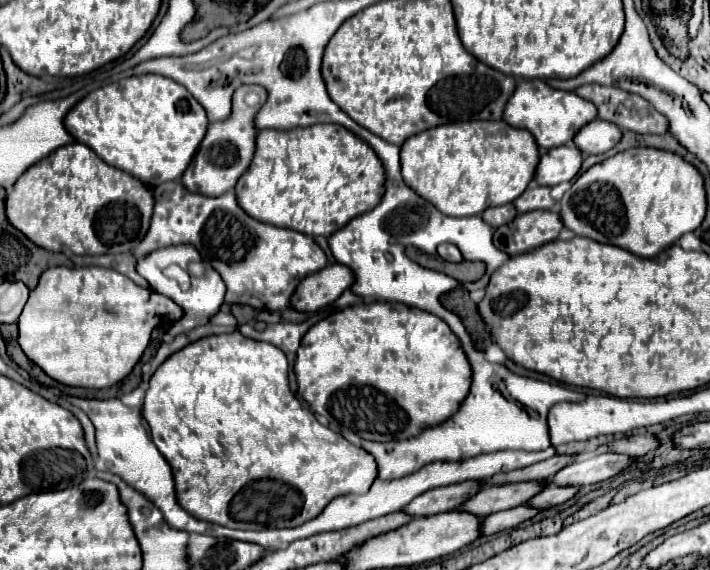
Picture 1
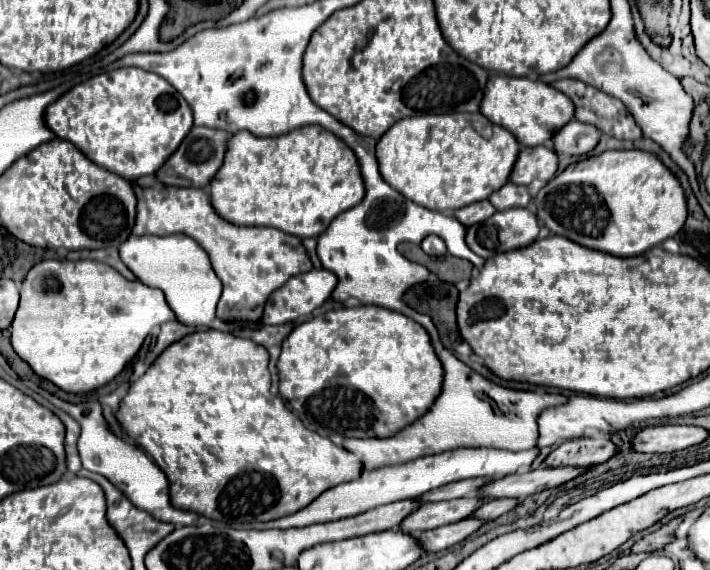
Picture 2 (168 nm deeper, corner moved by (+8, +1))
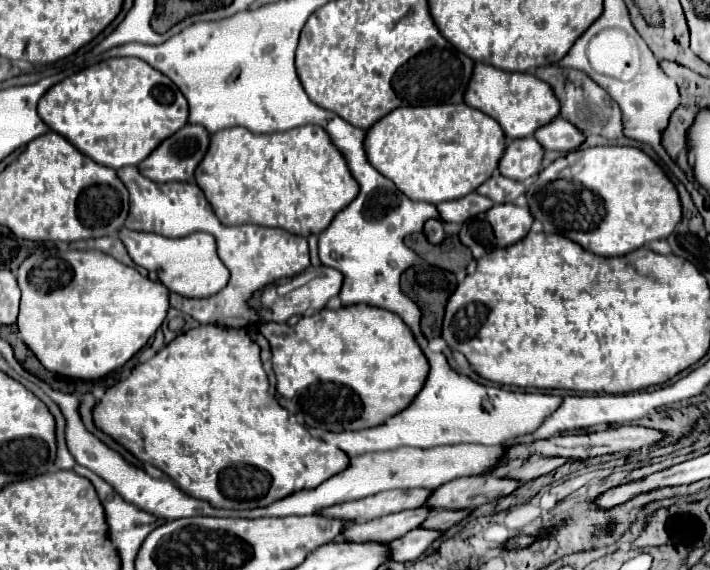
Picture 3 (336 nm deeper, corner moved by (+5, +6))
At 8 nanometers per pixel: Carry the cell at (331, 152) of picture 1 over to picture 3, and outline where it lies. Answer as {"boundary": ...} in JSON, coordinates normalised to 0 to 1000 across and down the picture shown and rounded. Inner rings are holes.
{"boundary":[[[339,221],[308,228],[297,242],[297,260],[275,298],[275,312],[314,393],[334,396],[351,389],[387,396],[430,418],[435,411],[452,411],[466,393],[469,379],[506,340],[506,323],[494,309],[486,274],[472,260],[452,221],[421,221],[387,235],[359,235]]]}

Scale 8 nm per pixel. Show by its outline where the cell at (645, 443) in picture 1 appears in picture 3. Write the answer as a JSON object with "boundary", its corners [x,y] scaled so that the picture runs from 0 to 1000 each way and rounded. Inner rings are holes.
{"boundary":[[[754,800],[754,804],[745,804],[742,811],[737,811],[728,825],[720,825],[714,835],[742,846],[742,842],[754,842],[765,832],[773,832],[776,825],[782,825],[804,807],[807,804],[793,804],[793,800]]]}

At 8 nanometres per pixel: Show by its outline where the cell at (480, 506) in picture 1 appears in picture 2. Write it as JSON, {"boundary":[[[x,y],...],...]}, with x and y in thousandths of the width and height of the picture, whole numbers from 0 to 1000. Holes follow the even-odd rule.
{"boundary":[[[656,872],[656,875],[637,875],[620,882],[594,882],[586,900],[577,900],[566,918],[563,932],[569,935],[594,935],[603,928],[614,928],[631,918],[642,918],[656,911],[670,889],[676,889],[676,872]]]}

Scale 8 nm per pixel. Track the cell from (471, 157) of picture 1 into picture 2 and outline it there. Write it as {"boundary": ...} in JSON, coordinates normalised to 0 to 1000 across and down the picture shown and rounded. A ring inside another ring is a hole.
{"boundary":[[[639,198],[639,202],[603,202],[603,205],[575,205],[569,212],[558,212],[546,233],[532,244],[530,258],[530,275],[532,275],[532,293],[546,318],[561,339],[575,346],[577,353],[603,363],[608,370],[642,370],[648,363],[656,363],[668,353],[687,349],[704,325],[710,325],[718,311],[718,300],[727,286],[730,275],[730,247],[721,233],[715,233],[707,223],[693,223],[693,240],[682,244],[670,226],[668,226],[670,202],[659,198]]]}

